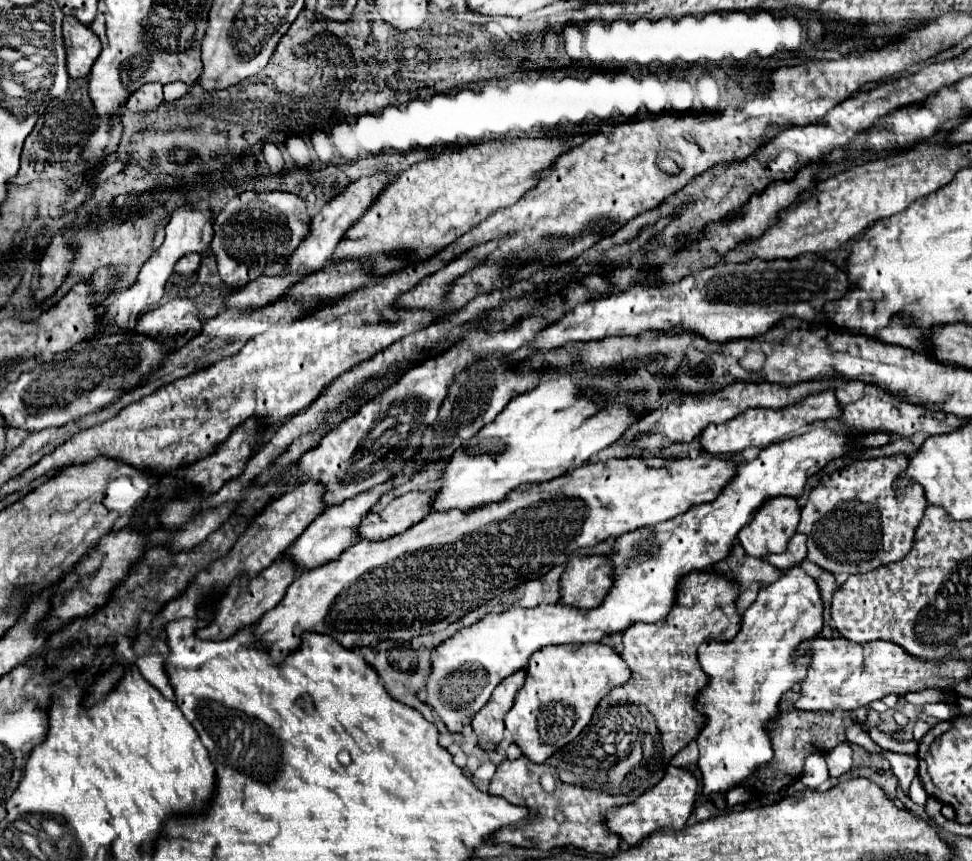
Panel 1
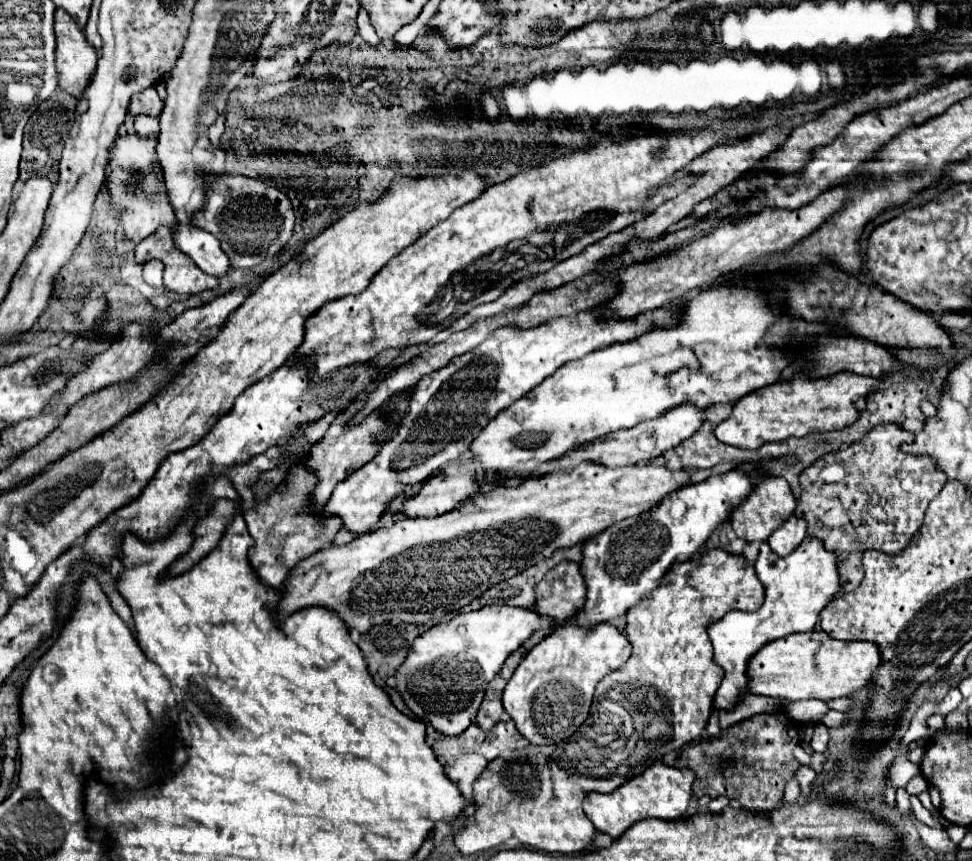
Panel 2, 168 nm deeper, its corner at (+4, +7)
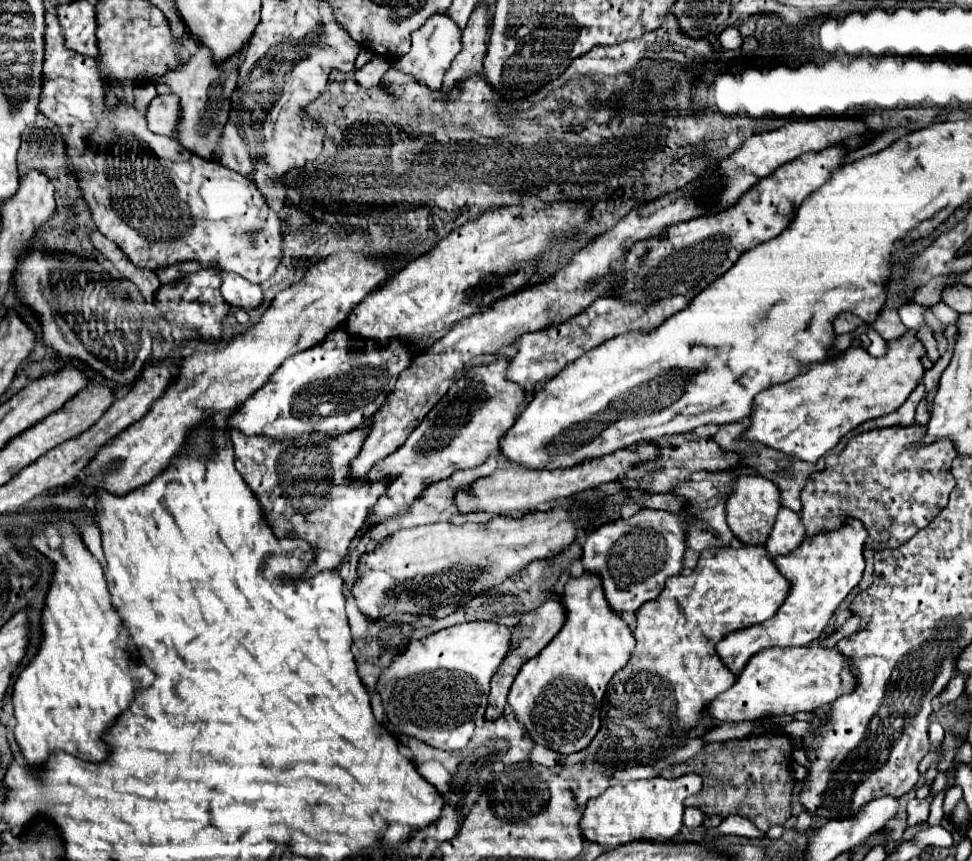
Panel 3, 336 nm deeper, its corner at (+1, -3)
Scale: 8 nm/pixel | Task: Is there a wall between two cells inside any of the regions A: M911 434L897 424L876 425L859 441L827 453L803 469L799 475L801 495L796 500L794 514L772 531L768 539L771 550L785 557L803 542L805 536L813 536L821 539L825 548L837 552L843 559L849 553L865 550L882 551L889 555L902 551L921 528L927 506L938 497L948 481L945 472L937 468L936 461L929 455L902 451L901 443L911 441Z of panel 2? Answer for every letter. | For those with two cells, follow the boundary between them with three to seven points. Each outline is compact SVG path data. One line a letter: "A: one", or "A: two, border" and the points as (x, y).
A: two, border (793, 514), (800, 516), (804, 520), (808, 535)

